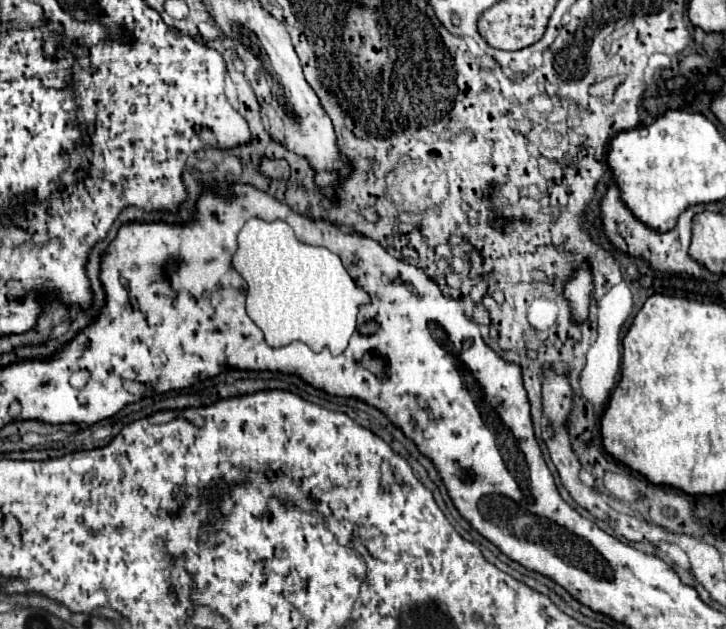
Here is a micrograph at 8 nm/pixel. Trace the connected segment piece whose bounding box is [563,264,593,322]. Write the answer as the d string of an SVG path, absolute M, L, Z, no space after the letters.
M583 264L581 270L577 272L577 276L573 280L567 282L565 286L565 292L563 296L569 300L571 308L573 308L573 318L577 322L583 322L587 320L587 310L589 310L589 292L593 288L593 282L591 282L591 272L587 270L587 266Z

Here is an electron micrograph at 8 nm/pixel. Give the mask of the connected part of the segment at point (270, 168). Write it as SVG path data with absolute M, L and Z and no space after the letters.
M261 160L261 168L263 174L271 176L271 178L289 178L289 164L285 160Z

